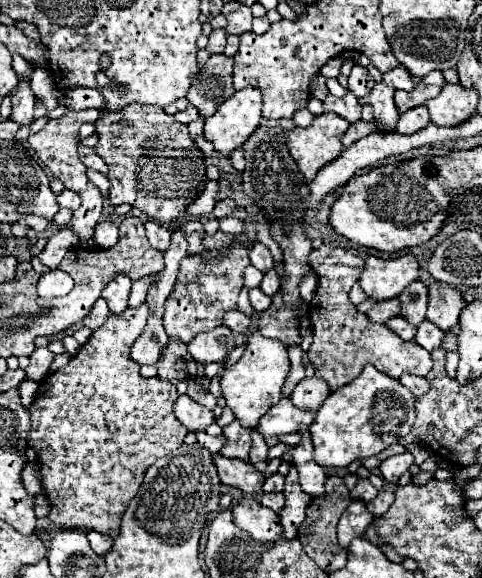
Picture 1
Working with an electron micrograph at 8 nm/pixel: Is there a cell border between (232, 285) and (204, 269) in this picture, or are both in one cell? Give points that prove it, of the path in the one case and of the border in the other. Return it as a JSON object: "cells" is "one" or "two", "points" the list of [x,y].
{"cells":"one","points":[[204,279]]}

